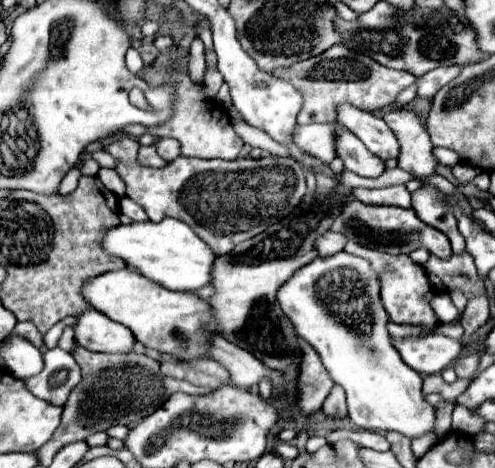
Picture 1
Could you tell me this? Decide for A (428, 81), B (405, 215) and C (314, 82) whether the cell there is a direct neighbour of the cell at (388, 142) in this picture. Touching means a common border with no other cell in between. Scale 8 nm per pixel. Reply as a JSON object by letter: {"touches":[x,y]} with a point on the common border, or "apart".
{"A":"apart","B":"apart","C":{"touches":[349,104]}}

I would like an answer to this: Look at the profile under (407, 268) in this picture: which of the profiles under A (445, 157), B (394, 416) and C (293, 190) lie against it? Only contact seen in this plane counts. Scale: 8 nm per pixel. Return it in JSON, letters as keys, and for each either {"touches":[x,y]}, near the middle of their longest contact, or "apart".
{"A":"apart","B":{"touches":[375,277]},"C":"apart"}

